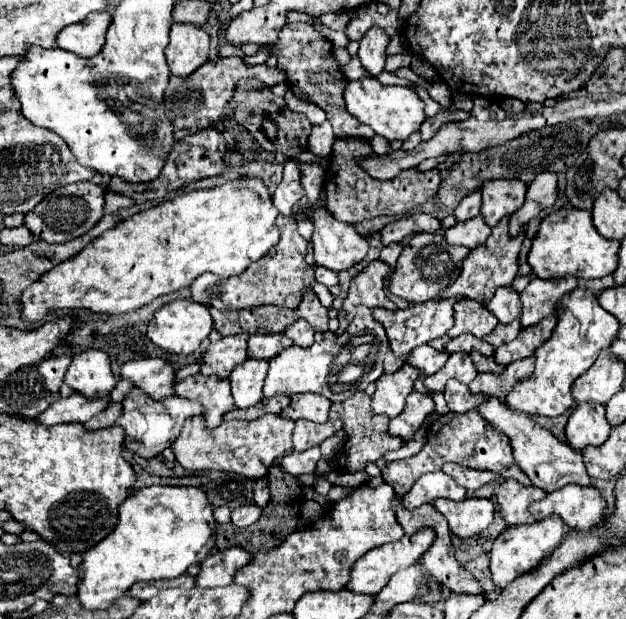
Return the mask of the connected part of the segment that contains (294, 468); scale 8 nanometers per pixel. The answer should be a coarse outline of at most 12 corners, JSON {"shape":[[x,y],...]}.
{"shape":[[320,449],[288,453],[282,471],[298,477],[312,475]]}

